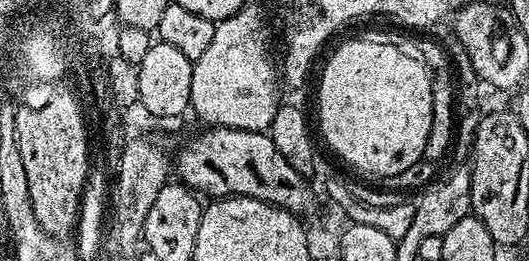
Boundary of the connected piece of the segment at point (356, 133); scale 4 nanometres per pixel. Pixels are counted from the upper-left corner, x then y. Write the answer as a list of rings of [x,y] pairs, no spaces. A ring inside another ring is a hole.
[[[354,39],[351,43],[342,43],[334,51],[334,56],[326,63],[322,71],[322,80],[318,83],[318,123],[322,126],[322,135],[326,143],[347,163],[358,171],[367,171],[370,175],[402,175],[409,167],[414,167],[426,154],[428,145],[428,133],[432,129],[432,76],[426,70],[426,64],[417,54],[409,55],[390,43],[377,43],[374,39]]]

